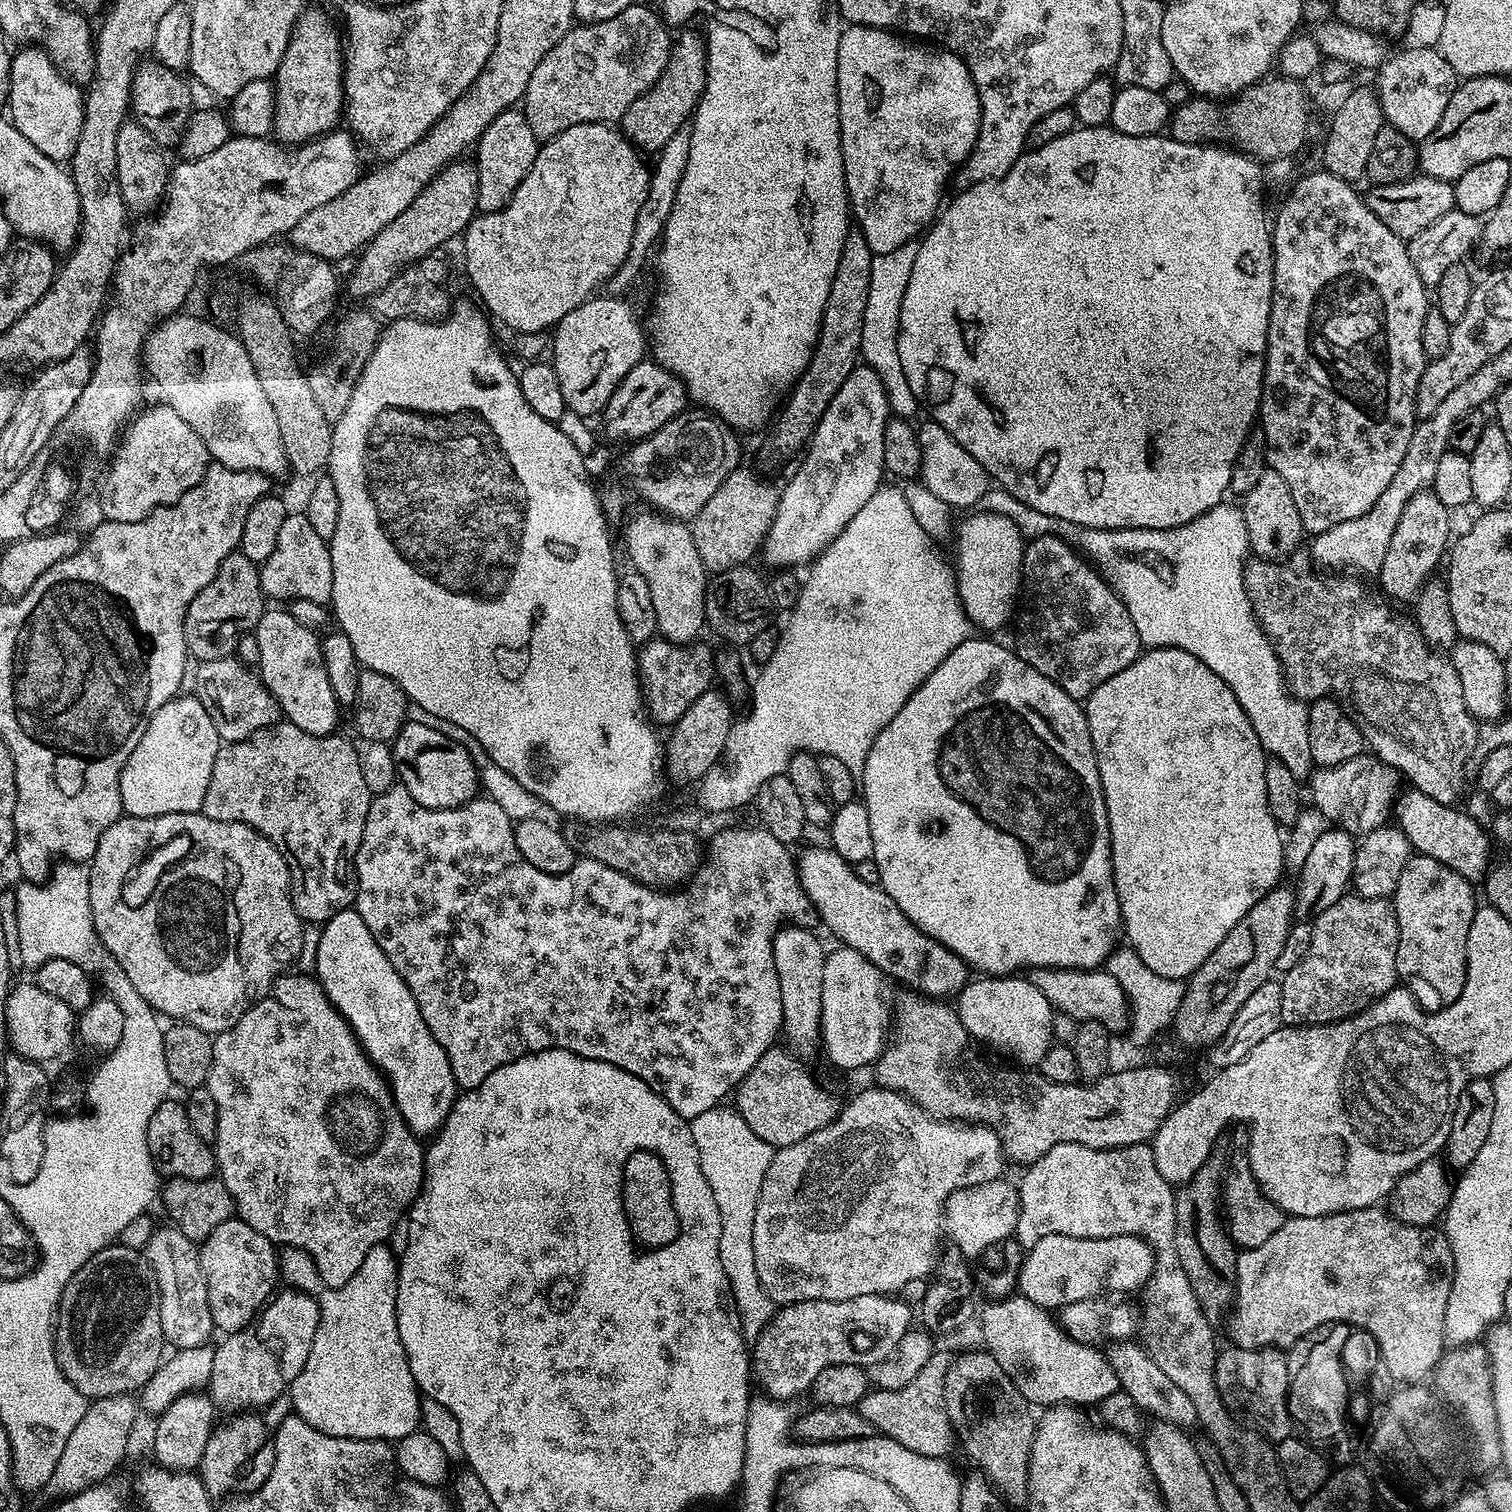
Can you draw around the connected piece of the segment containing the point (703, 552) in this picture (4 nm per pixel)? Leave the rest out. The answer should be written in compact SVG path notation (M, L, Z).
M747 466L735 468L722 486L714 490L714 495L702 510L690 521L694 546L698 546L698 558L702 558L705 569L715 574L737 568L757 559L763 549L764 539L774 522L776 507L780 501L777 485L759 480Z

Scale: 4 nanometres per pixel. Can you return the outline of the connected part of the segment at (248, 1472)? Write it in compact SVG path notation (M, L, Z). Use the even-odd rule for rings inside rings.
M244 1410L237 1416L229 1418L225 1424L217 1423L212 1429L212 1436L206 1442L206 1454L202 1454L202 1462L198 1469L200 1481L213 1498L227 1498L233 1494L247 1494L256 1491L270 1478L270 1470L274 1470L274 1454L276 1453L276 1441L273 1429L260 1416L255 1416L255 1411Z

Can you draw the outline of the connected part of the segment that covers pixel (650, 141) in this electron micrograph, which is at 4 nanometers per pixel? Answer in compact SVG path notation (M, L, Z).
M684 32L680 37L677 35L662 78L658 78L658 82L644 96L639 96L634 106L630 106L630 110L626 110L624 117L618 121L624 135L641 153L659 154L666 142L670 142L670 138L674 138L674 134L678 134L678 130L691 121L704 93L707 77L708 50L705 37L695 36L692 32Z

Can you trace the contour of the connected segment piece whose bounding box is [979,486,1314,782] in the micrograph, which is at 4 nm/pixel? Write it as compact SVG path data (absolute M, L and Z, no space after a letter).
M999 486L989 487L979 507L995 515L1004 515L1014 522L1025 541L1039 536L1057 536L1087 557L1126 606L1130 622L1134 622L1134 630L1138 630L1141 645L1145 649L1177 648L1201 660L1234 692L1238 706L1246 710L1246 718L1250 718L1250 726L1254 726L1254 734L1258 734L1265 753L1273 760L1280 760L1296 780L1304 782L1309 779L1314 768L1310 758L1308 704L1289 693L1274 646L1268 641L1268 635L1260 629L1256 615L1252 612L1252 604L1244 585L1244 566L1250 556L1246 518L1243 507L1236 505L1235 508L1228 503L1216 504L1206 510L1206 514L1166 530L1078 526L1062 518L1050 518L1050 514L1042 514L1039 510L1030 510L1026 502L1018 502L1014 494Z

